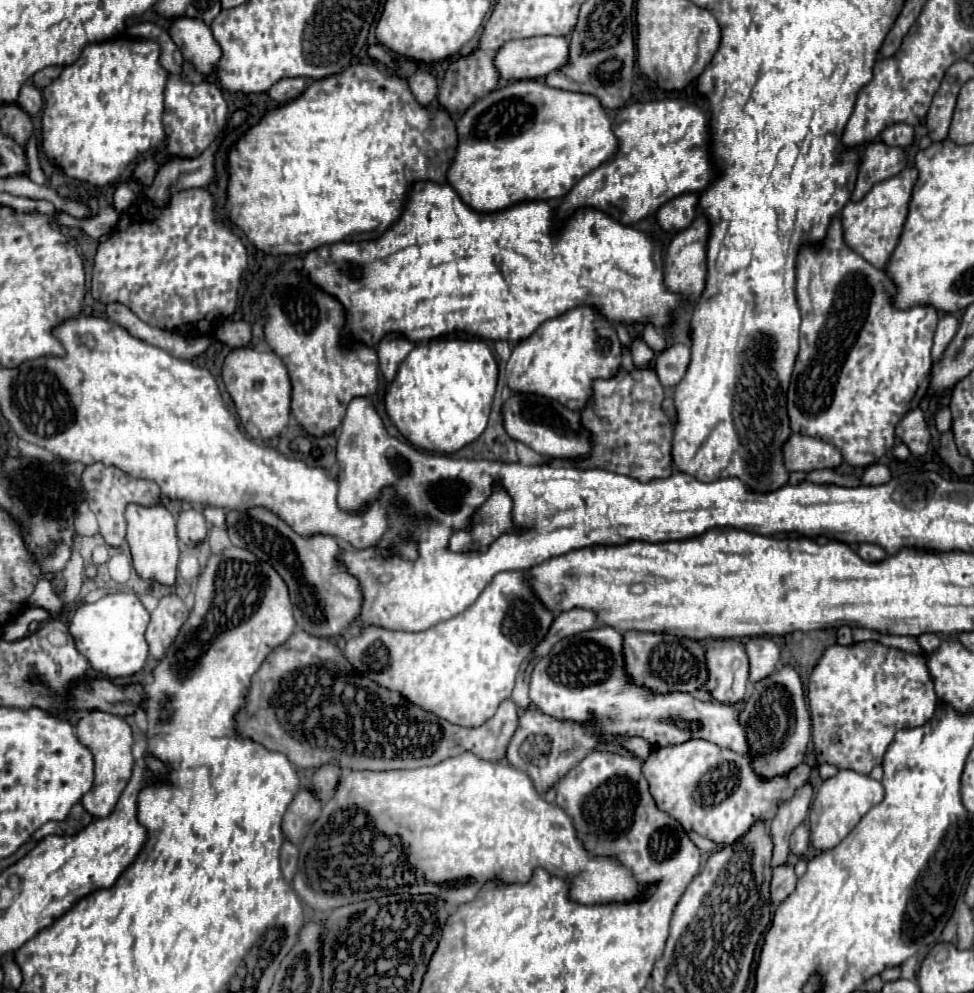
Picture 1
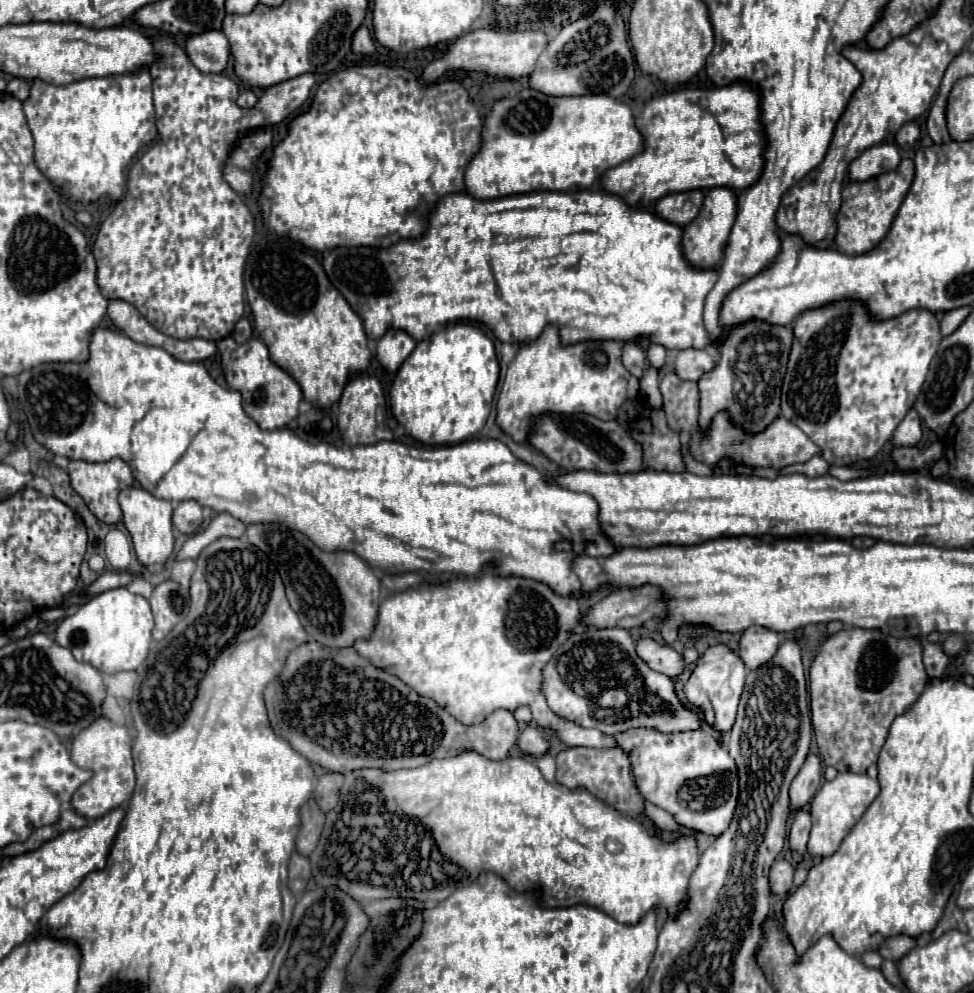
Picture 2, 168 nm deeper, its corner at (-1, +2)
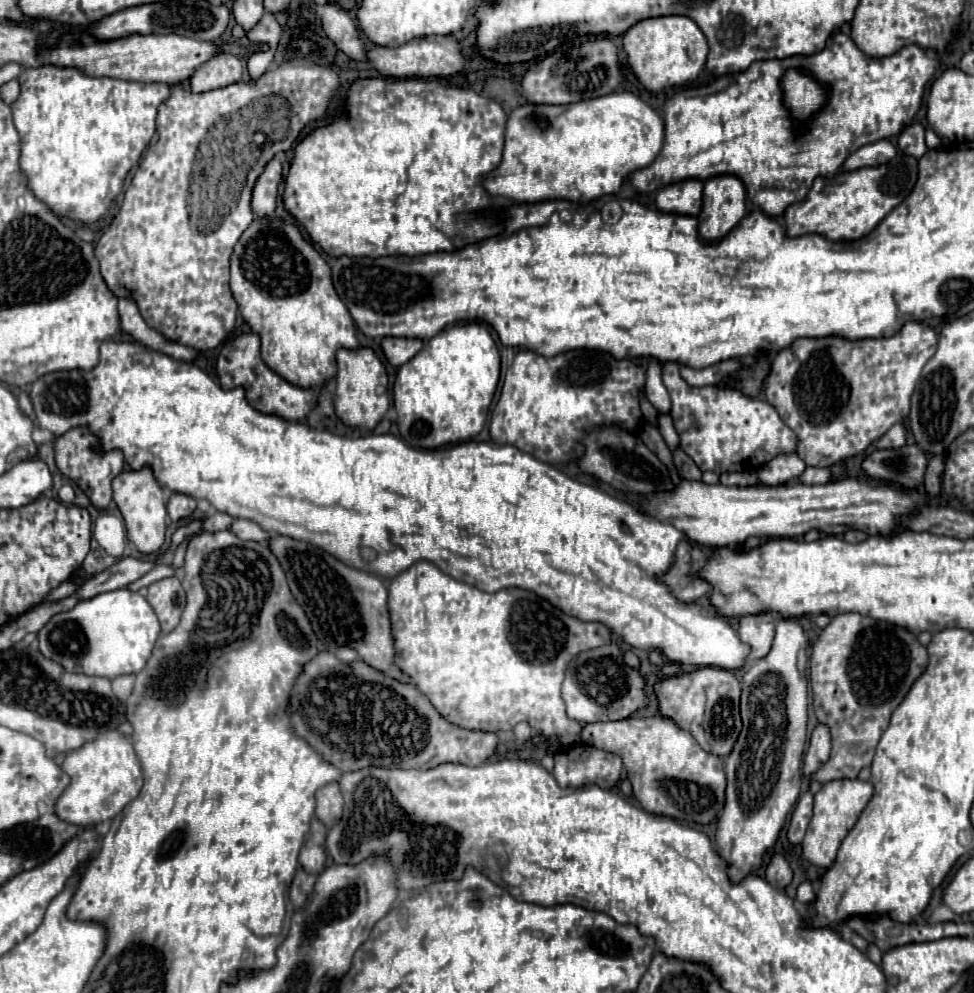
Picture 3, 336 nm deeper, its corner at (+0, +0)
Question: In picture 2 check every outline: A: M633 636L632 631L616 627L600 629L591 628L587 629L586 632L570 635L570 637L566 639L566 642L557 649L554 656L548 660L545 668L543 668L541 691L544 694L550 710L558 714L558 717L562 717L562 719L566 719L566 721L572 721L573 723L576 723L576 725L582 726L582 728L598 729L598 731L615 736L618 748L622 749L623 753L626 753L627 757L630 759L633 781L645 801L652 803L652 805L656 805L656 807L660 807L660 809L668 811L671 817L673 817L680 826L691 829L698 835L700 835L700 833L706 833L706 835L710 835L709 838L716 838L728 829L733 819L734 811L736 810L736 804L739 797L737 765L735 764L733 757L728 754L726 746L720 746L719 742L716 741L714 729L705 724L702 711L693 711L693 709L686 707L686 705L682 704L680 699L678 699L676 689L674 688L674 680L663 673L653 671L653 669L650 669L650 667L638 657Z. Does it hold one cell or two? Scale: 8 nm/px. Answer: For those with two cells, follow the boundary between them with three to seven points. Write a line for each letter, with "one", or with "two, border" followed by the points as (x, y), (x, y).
A: two, border (705, 725), (695, 730), (674, 733), (640, 727), (614, 735)

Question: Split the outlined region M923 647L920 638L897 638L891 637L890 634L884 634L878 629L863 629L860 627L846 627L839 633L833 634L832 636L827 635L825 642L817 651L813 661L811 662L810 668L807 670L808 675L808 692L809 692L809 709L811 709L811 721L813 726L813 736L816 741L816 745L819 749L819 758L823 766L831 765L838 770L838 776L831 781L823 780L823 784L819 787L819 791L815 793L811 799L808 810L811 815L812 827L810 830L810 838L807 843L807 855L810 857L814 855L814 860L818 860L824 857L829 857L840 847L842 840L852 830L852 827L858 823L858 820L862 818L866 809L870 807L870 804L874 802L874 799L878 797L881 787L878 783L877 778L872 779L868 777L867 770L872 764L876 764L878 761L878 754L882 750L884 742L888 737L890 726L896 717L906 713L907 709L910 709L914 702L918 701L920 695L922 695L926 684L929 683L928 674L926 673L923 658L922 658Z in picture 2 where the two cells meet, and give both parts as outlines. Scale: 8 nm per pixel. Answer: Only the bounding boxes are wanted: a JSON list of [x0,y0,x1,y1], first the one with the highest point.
[[807,627,929,774],[807,772,881,860]]

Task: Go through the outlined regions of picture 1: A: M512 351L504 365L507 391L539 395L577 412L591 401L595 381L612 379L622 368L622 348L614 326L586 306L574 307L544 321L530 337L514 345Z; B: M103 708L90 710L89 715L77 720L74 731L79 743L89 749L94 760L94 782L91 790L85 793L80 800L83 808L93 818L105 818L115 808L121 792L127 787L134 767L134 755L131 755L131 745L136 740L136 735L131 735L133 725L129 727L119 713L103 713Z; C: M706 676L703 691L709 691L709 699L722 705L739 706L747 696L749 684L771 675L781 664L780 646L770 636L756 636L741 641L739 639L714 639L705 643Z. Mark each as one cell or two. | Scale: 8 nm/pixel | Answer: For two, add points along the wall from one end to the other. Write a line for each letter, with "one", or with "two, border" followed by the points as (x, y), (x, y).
A: one
B: one
C: two, border (743, 641), (749, 666), (747, 679), (749, 683)

